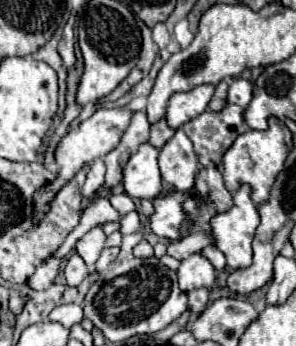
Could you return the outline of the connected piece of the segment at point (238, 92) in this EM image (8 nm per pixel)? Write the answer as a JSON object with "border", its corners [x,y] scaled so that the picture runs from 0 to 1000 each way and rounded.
{"border":[[[787,225],[774,237],[774,277],[767,277],[767,295],[774,301],[801,301],[814,312],[828,312],[841,295],[848,295],[848,272],[855,266],[855,243],[828,225]]]}

